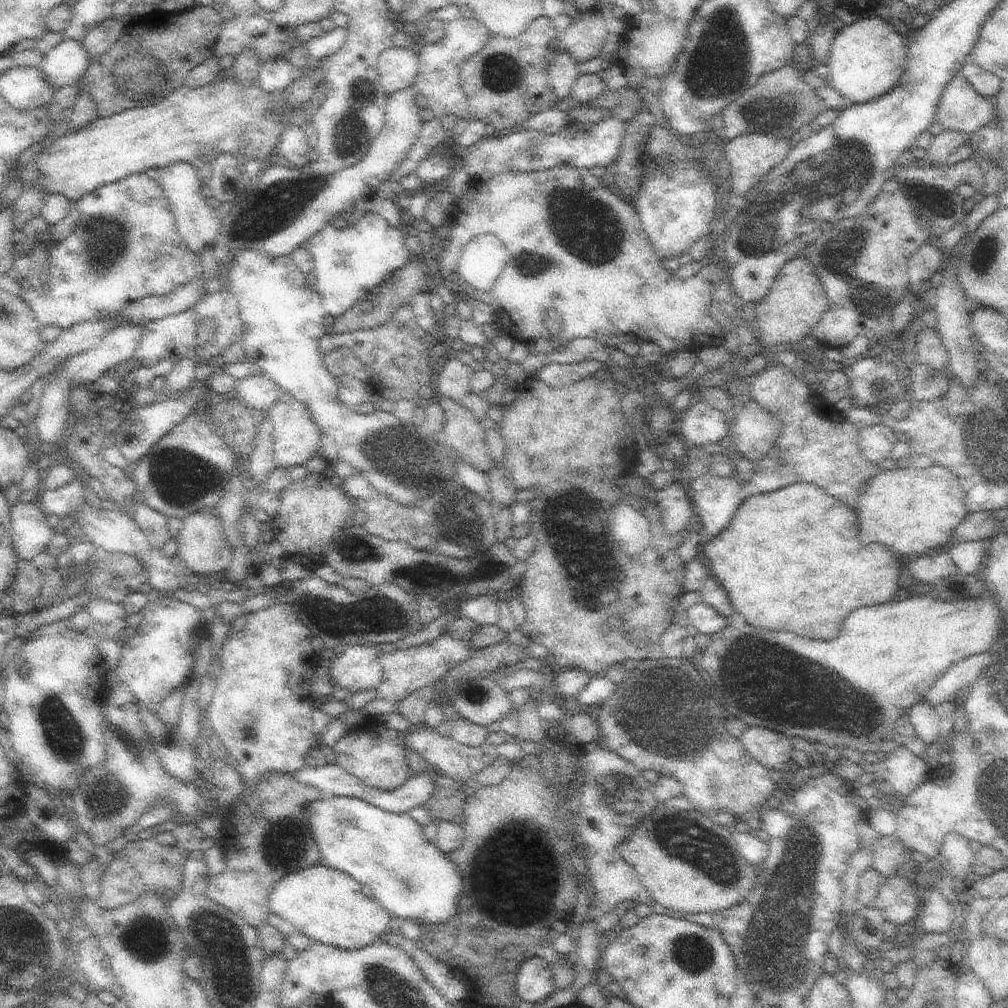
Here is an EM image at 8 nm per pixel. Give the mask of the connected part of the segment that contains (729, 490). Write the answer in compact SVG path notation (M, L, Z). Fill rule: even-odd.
M711 472L707 476L691 480L689 486L693 512L701 516L705 532L709 532L711 538L717 538L731 526L739 506L745 502L745 494L741 492L741 488L747 486L743 484L739 474L717 478Z

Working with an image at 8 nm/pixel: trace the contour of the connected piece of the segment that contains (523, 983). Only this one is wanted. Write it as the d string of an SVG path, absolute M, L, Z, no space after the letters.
M539 956L525 960L519 968L515 990L517 1000L527 1000L531 1004L539 1004L549 998L549 994L557 990L549 964Z

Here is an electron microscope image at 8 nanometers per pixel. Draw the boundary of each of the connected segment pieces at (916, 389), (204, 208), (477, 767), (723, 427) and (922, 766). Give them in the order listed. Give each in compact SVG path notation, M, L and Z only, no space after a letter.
M915 364L909 372L909 392L907 398L915 398L919 402L935 402L949 390L949 382L941 370L933 370L925 364Z
M175 162L175 164L169 164L161 170L159 174L159 182L161 182L161 188L165 192L165 198L169 200L169 206L171 206L171 212L175 216L175 222L177 222L177 230L179 230L179 236L183 236L183 242L187 242L189 250L193 254L203 254L203 250L207 250L217 232L219 232L219 212L215 212L211 206L205 204L205 198L201 196L201 172L191 166L189 162Z
M419 728L415 732L403 732L403 734L405 734L403 744L405 744L407 750L419 754L425 762L435 766L441 776L449 776L455 782L463 782L463 784L475 782L475 774L479 774L485 766L489 766L499 756L497 750L495 750L497 746L493 746L493 744L485 742L485 744L481 744L477 748L469 748L469 746L453 740L451 736L449 738L447 736L439 736L437 730L433 730L433 728Z
M693 400L687 414L681 416L681 434L689 446L703 448L705 444L727 444L729 432L731 432L731 424L725 422L725 414L703 400Z
M895 748L891 754L881 756L879 776L895 788L897 798L907 798L913 794L921 784L927 782L931 768L923 762L923 758L917 758L907 748Z

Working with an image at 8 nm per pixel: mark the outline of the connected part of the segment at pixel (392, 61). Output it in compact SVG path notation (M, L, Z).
M389 48L377 58L377 72L381 88L391 96L393 92L401 92L411 86L417 78L419 60L415 48Z

